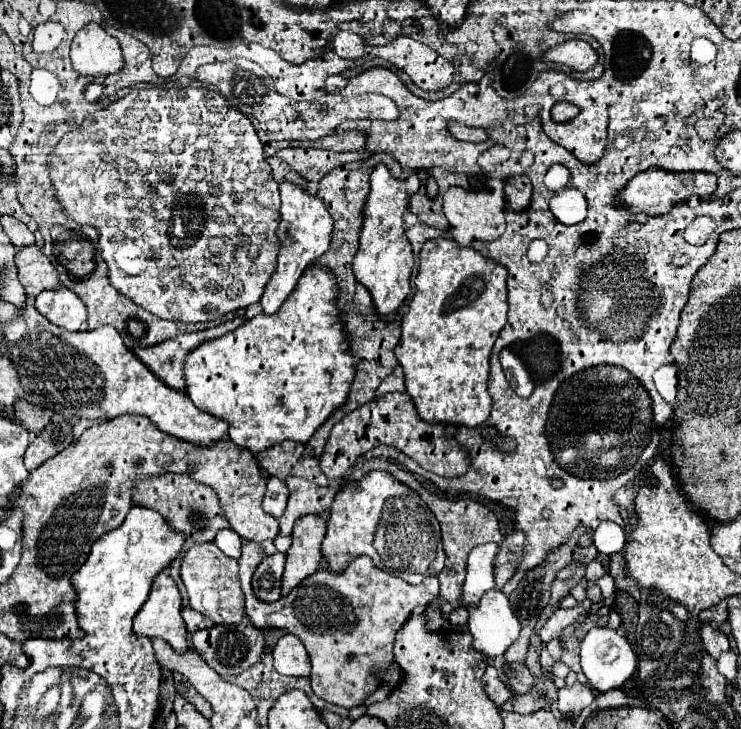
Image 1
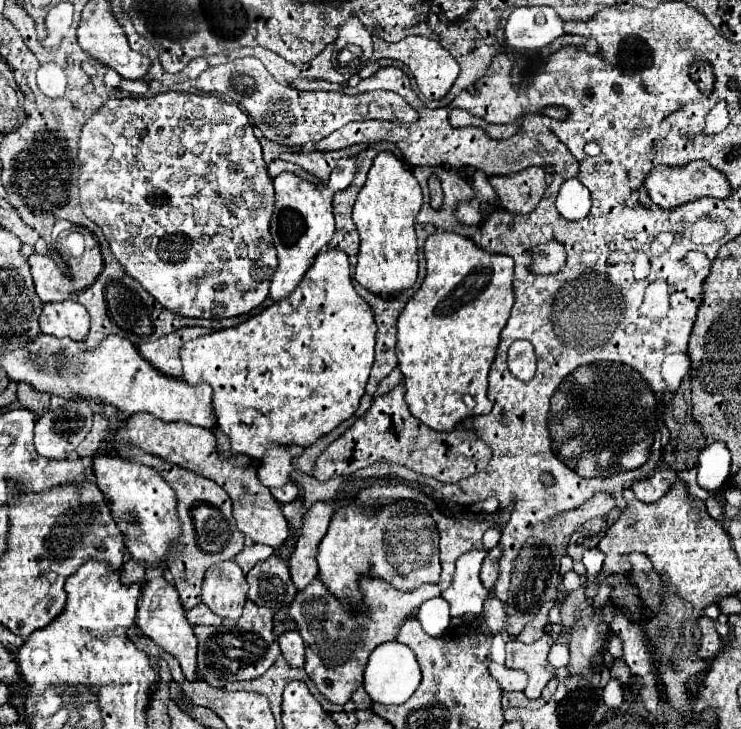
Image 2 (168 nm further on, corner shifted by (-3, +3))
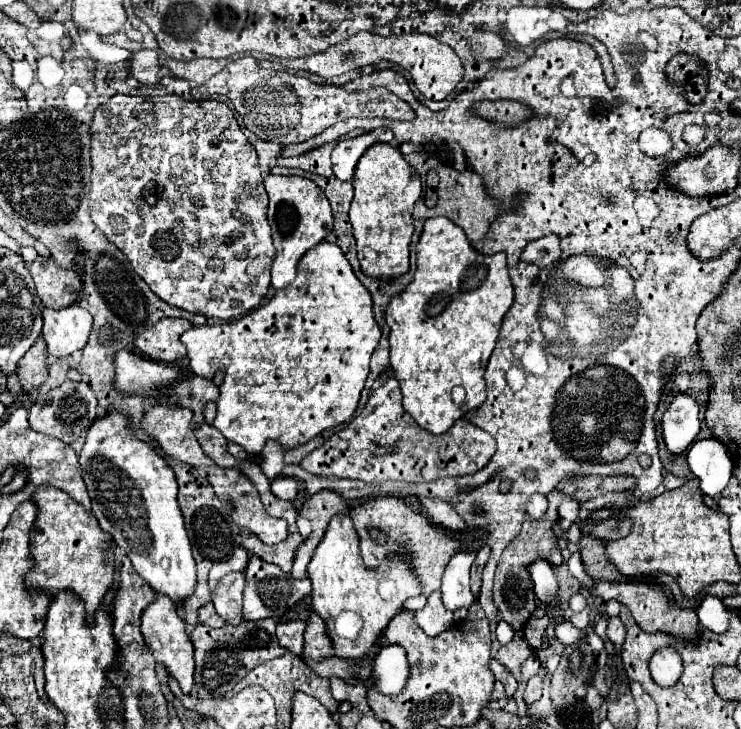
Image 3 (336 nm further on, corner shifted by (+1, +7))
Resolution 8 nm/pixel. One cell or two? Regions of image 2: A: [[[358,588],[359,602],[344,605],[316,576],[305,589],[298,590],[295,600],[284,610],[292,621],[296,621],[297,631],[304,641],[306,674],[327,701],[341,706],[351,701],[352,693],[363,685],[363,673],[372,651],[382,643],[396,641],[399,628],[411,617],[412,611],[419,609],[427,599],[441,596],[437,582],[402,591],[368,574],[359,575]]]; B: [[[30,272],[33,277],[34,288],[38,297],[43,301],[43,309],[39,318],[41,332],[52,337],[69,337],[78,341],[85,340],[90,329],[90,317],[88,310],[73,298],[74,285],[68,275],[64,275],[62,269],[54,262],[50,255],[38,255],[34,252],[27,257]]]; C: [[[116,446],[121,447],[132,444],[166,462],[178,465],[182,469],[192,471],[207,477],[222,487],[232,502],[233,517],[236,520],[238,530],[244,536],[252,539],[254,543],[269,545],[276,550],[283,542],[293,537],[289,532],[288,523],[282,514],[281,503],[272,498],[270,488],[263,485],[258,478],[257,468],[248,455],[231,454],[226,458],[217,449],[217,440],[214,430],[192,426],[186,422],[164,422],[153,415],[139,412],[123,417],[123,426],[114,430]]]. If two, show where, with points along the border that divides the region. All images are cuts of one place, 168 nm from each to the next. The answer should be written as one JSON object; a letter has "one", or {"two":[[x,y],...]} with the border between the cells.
{"A":"one","B":{"two":[[71,297],[62,301],[48,301],[43,304]]},"C":"one"}

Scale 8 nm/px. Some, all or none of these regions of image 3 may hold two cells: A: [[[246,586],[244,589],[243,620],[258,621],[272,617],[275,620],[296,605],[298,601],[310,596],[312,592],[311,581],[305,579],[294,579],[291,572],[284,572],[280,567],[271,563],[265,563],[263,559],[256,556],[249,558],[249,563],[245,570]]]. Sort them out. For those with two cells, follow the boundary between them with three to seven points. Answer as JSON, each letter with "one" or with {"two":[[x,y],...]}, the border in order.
{"A":"one"}

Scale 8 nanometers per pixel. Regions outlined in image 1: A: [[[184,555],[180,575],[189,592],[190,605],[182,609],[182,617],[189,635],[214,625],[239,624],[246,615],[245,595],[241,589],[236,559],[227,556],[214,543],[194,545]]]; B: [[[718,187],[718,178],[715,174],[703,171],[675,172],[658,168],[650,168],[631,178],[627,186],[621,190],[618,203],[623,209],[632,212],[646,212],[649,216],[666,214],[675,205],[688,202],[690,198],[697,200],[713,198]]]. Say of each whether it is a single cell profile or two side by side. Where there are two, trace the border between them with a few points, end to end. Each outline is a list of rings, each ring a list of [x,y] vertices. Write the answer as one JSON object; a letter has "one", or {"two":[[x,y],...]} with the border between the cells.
{"A":{"two":[[189,605],[202,613],[214,624]]},"B":"one"}

